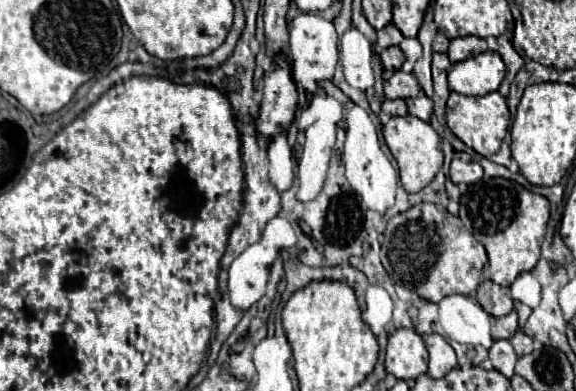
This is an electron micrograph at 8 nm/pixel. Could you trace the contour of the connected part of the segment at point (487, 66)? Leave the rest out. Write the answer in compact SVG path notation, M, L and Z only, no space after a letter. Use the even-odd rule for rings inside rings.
M486 50L468 60L456 62L448 74L450 90L464 96L486 96L496 92L504 80L506 66L498 52Z

